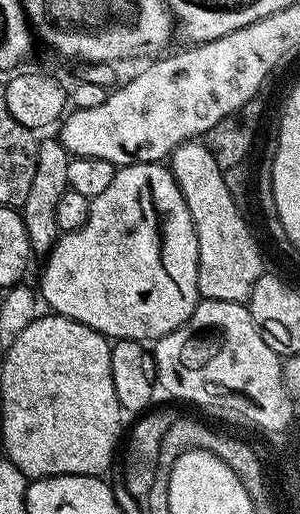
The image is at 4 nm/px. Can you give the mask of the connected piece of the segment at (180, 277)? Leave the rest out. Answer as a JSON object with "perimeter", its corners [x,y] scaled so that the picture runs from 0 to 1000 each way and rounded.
{"perimeter":[[[467,315],[433,323],[407,323],[383,335],[383,350],[357,364],[357,374],[330,374],[297,395],[297,418],[290,428],[250,451],[223,451],[193,461],[190,471],[163,484],[147,504],[150,519],[137,525],[137,564],[130,556],[130,580],[150,588],[167,605],[203,611],[217,619],[250,623],[263,630],[290,630],[317,646],[347,650],[367,661],[413,661],[423,665],[463,665],[507,669],[527,658],[583,646],[650,607],[663,586],[657,568],[657,508],[663,506],[663,482],[650,459],[650,436],[637,428],[637,412],[623,412],[623,389],[610,389],[610,374],[597,358],[577,346],[573,329],[537,315]]]}

